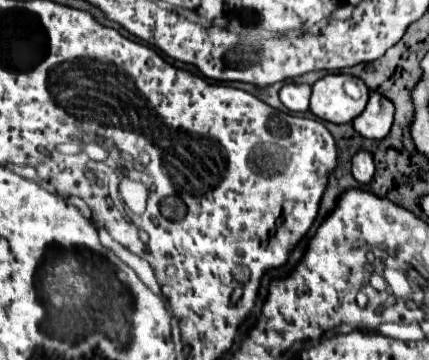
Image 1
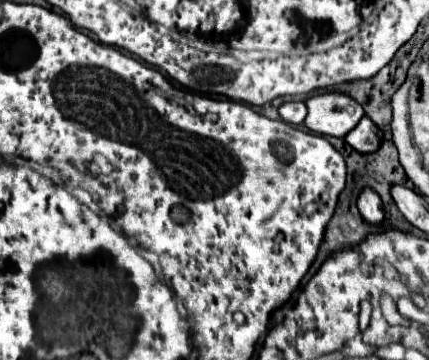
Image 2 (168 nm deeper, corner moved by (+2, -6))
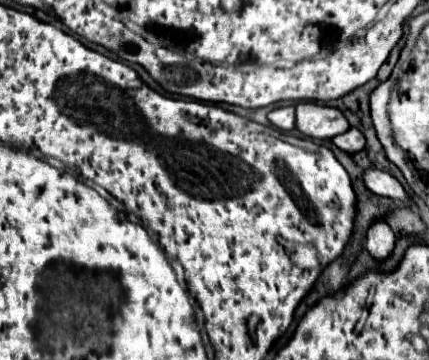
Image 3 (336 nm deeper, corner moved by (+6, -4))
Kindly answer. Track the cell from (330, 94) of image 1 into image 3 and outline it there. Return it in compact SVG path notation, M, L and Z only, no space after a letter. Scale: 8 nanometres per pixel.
M298 103L296 105L296 129L312 139L332 139L350 129L346 117L326 105Z

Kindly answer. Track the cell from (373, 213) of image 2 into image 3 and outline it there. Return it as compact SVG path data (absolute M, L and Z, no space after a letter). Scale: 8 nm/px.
M376 221L370 229L368 229L368 237L366 237L366 249L370 253L370 257L378 263L386 261L392 251L394 251L394 233L390 229L388 223L384 221Z

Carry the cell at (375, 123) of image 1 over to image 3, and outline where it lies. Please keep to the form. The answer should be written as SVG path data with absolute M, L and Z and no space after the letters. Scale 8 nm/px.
M348 129L346 133L334 137L332 143L334 143L338 149L346 151L346 153L358 153L358 151L364 149L364 143L366 143L366 141L364 141L364 135L362 135L358 129Z

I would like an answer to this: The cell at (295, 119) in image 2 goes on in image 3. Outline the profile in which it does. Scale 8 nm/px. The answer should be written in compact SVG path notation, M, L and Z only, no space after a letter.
M290 105L290 107L272 109L272 111L268 113L268 121L270 121L274 127L282 129L282 131L294 129L294 107Z

